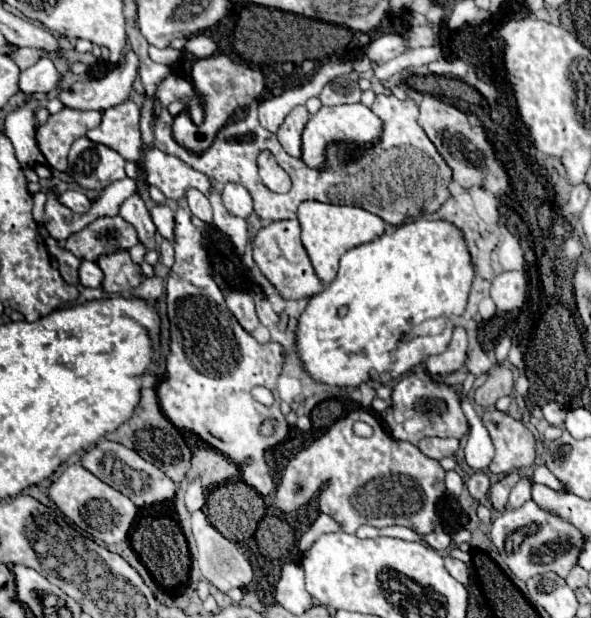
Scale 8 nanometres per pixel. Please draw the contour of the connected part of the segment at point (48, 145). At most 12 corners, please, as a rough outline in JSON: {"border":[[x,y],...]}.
{"border":[[68,107],[36,129],[48,165],[66,171],[72,143],[100,111]]}

